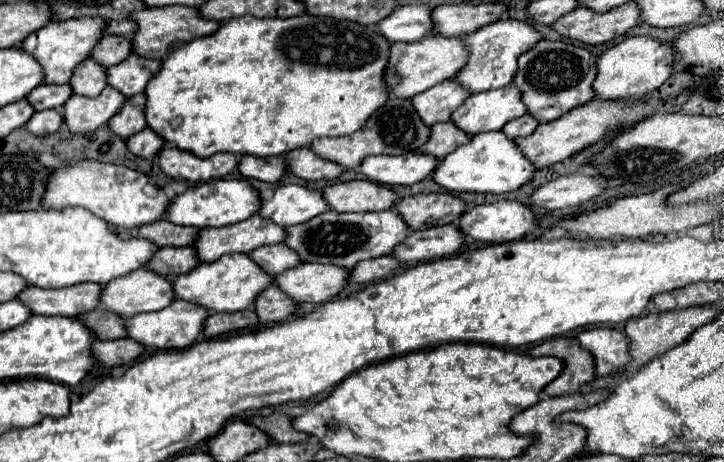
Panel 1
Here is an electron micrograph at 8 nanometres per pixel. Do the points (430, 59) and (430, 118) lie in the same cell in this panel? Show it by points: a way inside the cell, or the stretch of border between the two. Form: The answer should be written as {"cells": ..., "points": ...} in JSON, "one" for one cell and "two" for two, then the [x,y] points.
{"cells":"two","points":[[412,99],[414,96],[425,92],[428,88],[432,88],[432,86],[436,86],[440,82],[455,79]]}

